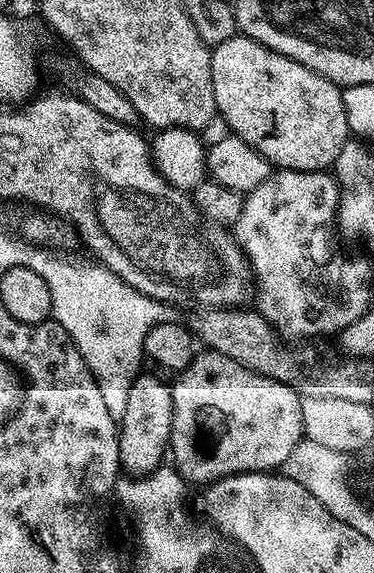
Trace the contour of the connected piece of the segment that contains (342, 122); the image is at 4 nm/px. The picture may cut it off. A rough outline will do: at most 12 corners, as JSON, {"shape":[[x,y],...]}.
{"shape":[[238,35],[211,49],[232,136],[270,166],[328,170],[341,89]]}

